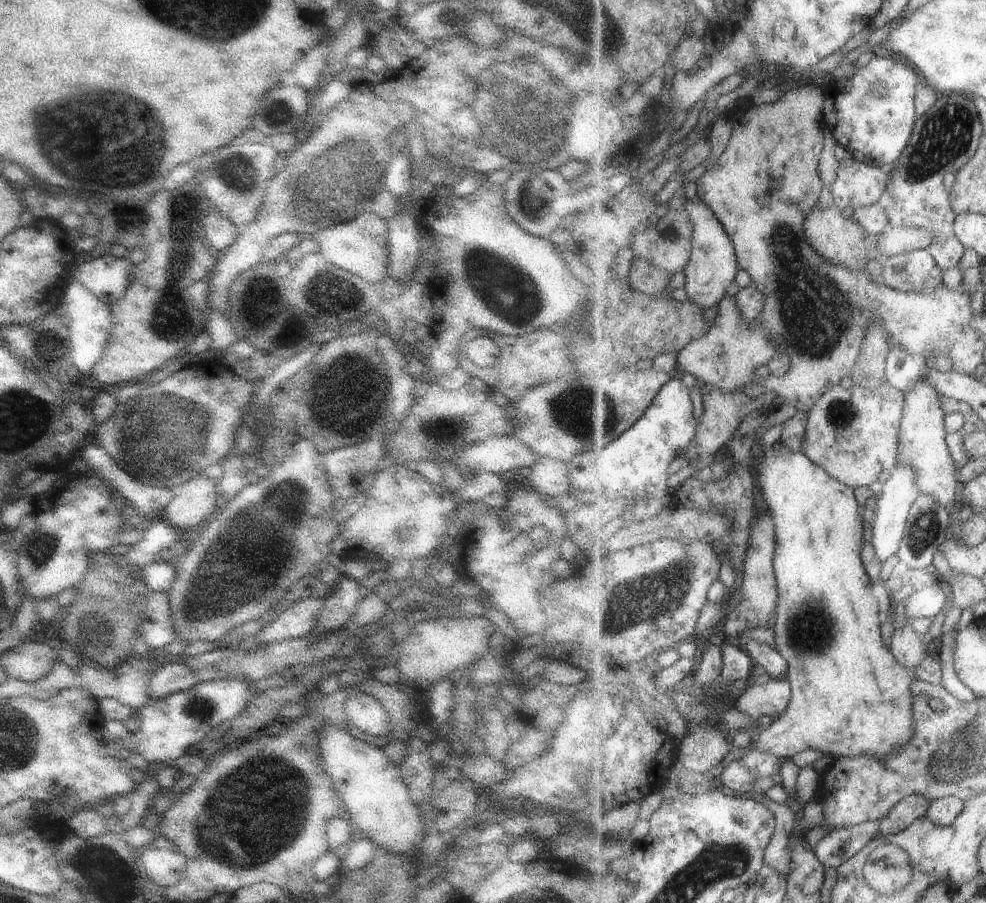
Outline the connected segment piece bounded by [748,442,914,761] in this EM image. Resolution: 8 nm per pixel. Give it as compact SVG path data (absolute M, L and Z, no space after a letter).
M779 442L776 447L770 451L764 449L764 458L761 462L759 458L753 460L752 466L759 474L759 480L764 492L765 500L768 500L770 508L772 508L772 516L776 518L776 526L780 530L778 538L780 538L780 558L776 558L776 572L780 578L780 594L784 594L784 598L780 600L780 614L776 614L776 632L778 632L778 646L782 650L782 654L786 656L790 663L788 670L788 679L793 686L793 701L790 706L782 713L781 717L774 719L770 727L755 731L754 741L748 749L766 750L772 752L781 759L793 759L796 754L803 753L805 750L819 750L821 753L834 752L838 756L858 756L858 754L876 754L876 756L886 756L888 752L892 752L892 748L902 746L902 742L908 742L908 738L912 738L912 724L914 724L914 714L912 714L912 704L914 704L914 696L910 692L910 684L914 682L912 670L904 670L902 666L898 666L894 654L890 652L890 648L884 642L882 636L882 624L884 618L881 613L878 600L874 600L872 590L876 583L872 582L868 570L864 568L864 560L862 560L862 546L864 546L864 522L862 522L862 512L858 512L858 508L862 510L858 498L856 498L856 490L836 482L834 478L828 474L826 470L822 470L820 466L816 466L806 454L802 452L790 451L787 447L782 447Z

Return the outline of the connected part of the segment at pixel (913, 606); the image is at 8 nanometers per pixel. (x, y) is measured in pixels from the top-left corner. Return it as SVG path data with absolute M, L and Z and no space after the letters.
M945 582L940 586L924 588L922 592L914 592L908 600L908 616L911 619L938 616L949 604L950 594L952 594L952 588Z

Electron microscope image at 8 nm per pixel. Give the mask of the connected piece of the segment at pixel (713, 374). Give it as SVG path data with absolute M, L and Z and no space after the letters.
M735 296L724 298L713 330L679 353L680 372L691 373L697 379L727 391L741 391L740 387L756 383L754 378L758 376L758 366L766 368L767 363L774 358L776 346L768 338L756 336L748 324L742 319Z

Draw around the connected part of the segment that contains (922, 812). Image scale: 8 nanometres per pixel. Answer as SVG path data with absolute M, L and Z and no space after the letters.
M908 796L888 816L881 818L880 835L888 836L910 828L916 820L928 816L932 804L934 801L926 800L924 796Z

